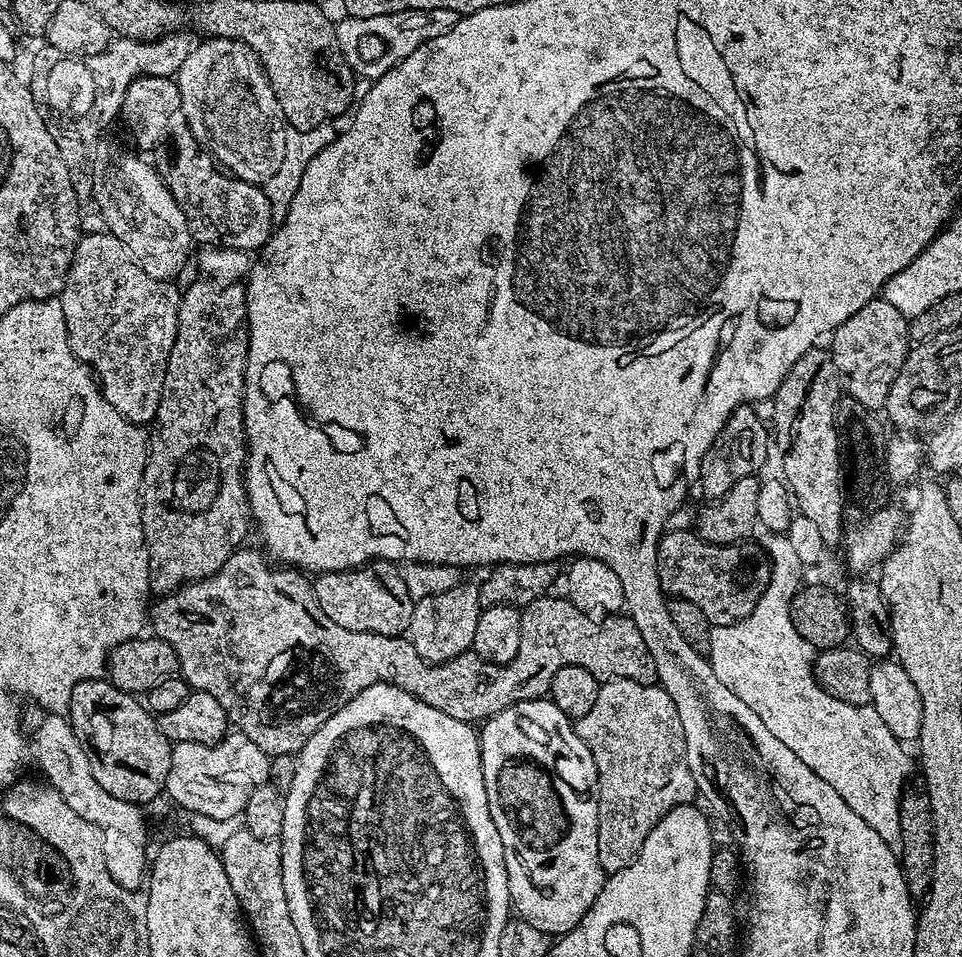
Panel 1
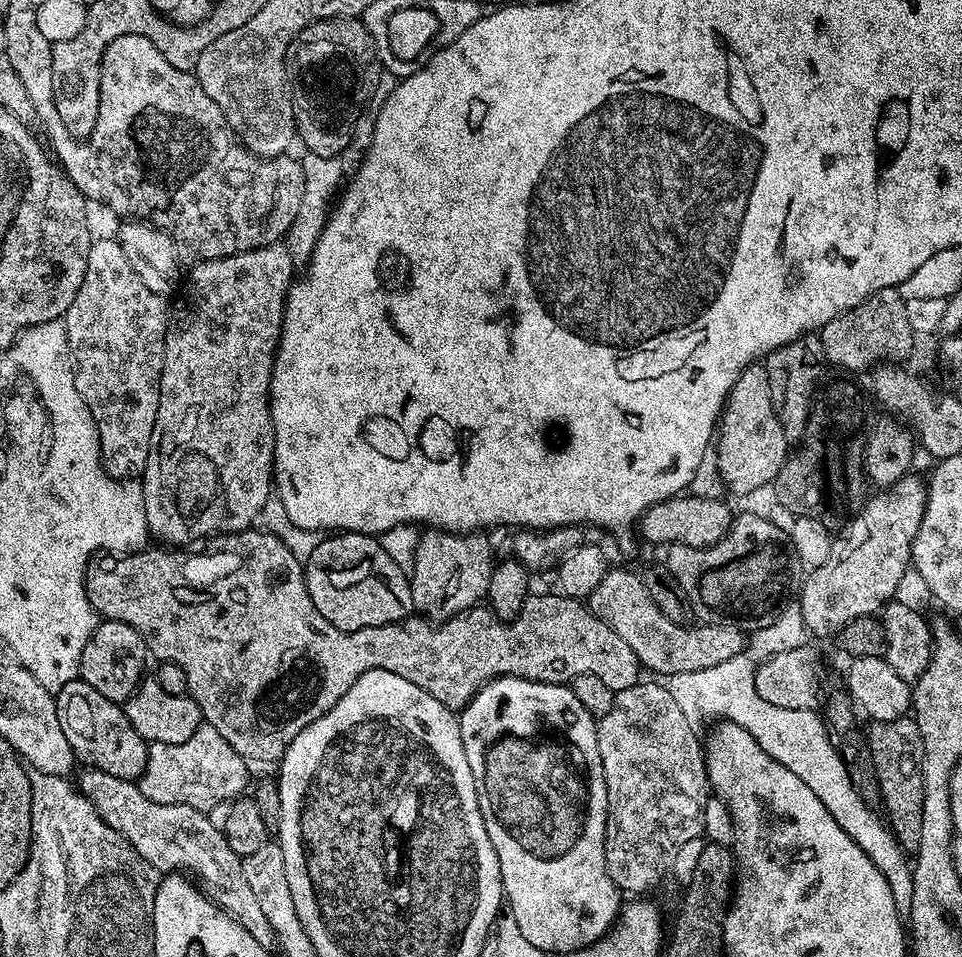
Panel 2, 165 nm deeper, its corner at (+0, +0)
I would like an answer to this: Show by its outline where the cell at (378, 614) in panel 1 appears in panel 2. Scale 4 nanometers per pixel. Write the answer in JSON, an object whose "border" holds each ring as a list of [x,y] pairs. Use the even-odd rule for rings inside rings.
{"border":[[[337,532],[325,535],[312,548],[308,560],[303,561],[306,590],[310,590],[310,598],[314,606],[318,606],[318,614],[326,618],[338,630],[353,632],[370,626],[386,626],[397,624],[399,620],[407,620],[413,615],[412,581],[409,573],[401,570],[398,562],[382,550],[379,539],[361,532]]]}

